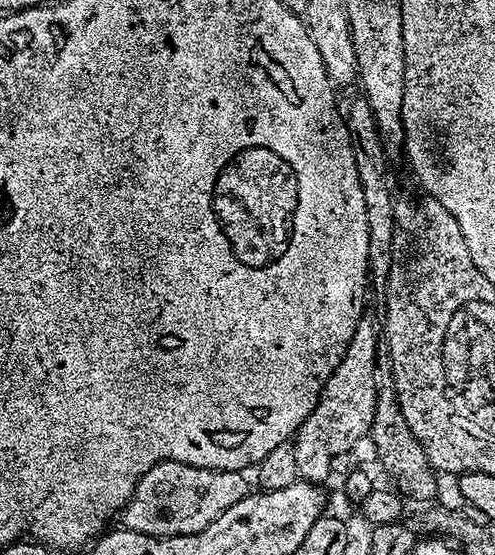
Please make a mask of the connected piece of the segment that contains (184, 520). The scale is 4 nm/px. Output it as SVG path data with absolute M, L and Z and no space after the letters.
M172 459L163 460L149 469L135 486L134 498L147 499L147 520L141 523L142 530L160 539L201 533L201 529L217 521L225 509L249 494L247 477L241 471L210 471Z

